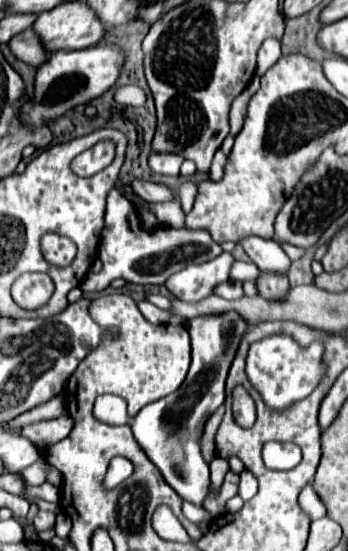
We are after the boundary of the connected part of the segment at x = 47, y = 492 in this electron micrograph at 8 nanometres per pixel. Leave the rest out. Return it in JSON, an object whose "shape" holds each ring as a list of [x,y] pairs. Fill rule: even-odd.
{"shape":[[[43,483],[39,487],[27,487],[27,493],[51,503],[59,503],[59,487],[51,485],[51,483]]]}

